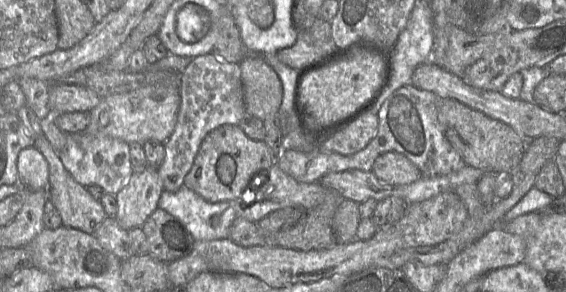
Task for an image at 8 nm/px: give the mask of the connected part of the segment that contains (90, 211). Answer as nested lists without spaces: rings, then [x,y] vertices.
[[[43,133],[35,138],[34,146],[42,153],[48,163],[48,198],[59,212],[62,225],[78,229],[87,234],[93,234],[107,217],[100,200],[96,200],[89,193],[87,187],[78,183],[71,176],[64,167],[58,152],[53,149]]]

